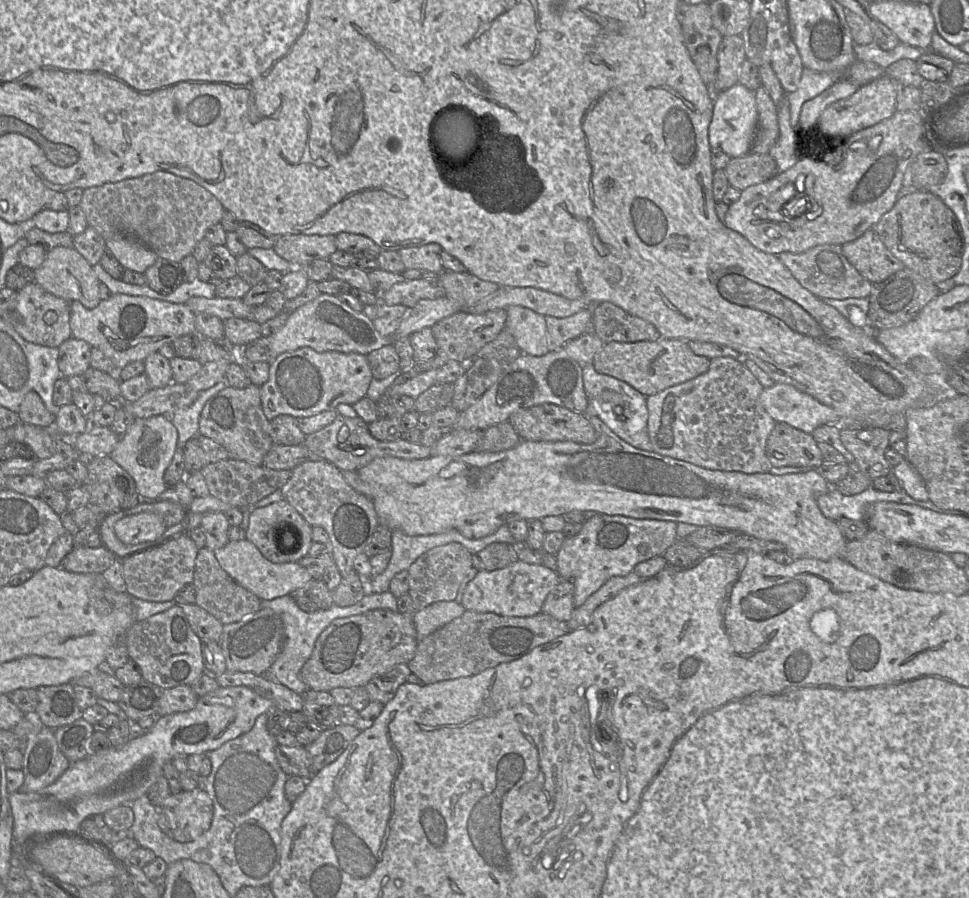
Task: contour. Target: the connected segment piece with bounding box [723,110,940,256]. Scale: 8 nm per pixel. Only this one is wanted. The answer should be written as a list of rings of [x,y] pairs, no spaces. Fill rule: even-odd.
[[[896,111],[890,118],[885,119],[868,128],[862,129],[849,136],[846,139],[846,144],[844,145],[843,149],[836,153],[824,154],[821,160],[813,160],[809,158],[799,159],[799,161],[795,165],[793,165],[786,171],[778,173],[771,179],[768,179],[756,185],[749,186],[746,189],[742,190],[739,199],[736,202],[728,205],[729,209],[726,213],[723,224],[726,227],[741,234],[757,249],[769,254],[774,254],[776,256],[781,252],[802,253],[815,246],[824,244],[842,246],[847,242],[856,240],[857,238],[862,236],[868,229],[872,228],[872,226],[875,225],[885,213],[887,213],[893,208],[898,199],[898,193],[903,187],[902,180],[904,172],[906,168],[912,164],[915,158],[923,152],[927,152],[930,150],[940,150],[940,148],[937,147],[937,145],[934,143],[930,136],[928,130],[929,119],[930,118],[925,113],[923,113],[922,115],[921,111]],[[793,197],[796,197],[796,199],[800,200],[800,204],[798,206],[798,213],[802,215],[799,217],[789,216],[784,211],[784,204]]]

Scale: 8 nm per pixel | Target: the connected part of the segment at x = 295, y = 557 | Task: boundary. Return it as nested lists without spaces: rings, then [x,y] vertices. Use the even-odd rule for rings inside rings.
[[[282,499],[278,502],[269,504],[262,508],[254,509],[249,516],[248,529],[246,530],[246,539],[253,543],[261,554],[273,563],[297,562],[301,558],[308,555],[312,543],[313,527],[293,508],[286,500]],[[285,527],[293,530],[282,530]],[[291,532],[296,536],[299,543],[299,549],[292,553],[282,552],[278,548],[278,536]]]

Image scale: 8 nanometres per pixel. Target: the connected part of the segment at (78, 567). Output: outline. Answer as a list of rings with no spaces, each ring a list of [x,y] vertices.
[[[103,545],[97,548],[79,547],[73,548],[63,559],[61,567],[74,573],[101,574],[115,559]]]

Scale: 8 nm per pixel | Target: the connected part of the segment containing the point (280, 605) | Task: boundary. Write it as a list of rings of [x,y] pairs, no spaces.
[[[366,592],[362,599],[350,606],[342,607],[333,604],[328,609],[317,609],[314,612],[301,610],[291,595],[284,595],[273,600],[261,600],[261,608],[270,608],[279,614],[285,625],[285,639],[281,652],[275,658],[273,664],[264,673],[264,677],[274,683],[280,683],[297,694],[302,695],[309,688],[299,678],[302,666],[310,657],[316,639],[320,633],[335,619],[353,616],[373,609],[389,609],[397,611],[397,598],[390,592],[370,593]]]

